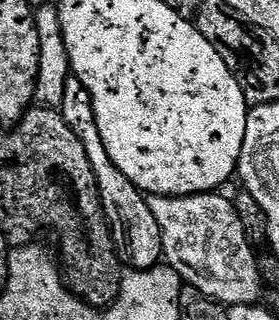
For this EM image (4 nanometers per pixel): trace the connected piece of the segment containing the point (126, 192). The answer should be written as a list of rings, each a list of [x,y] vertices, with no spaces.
[[[70,76],[66,80],[62,113],[66,124],[70,124],[70,128],[82,140],[86,156],[90,160],[90,168],[94,170],[96,187],[100,190],[100,207],[104,209],[108,226],[112,229],[112,239],[121,263],[129,271],[148,270],[152,266],[161,265],[164,249],[158,222],[154,220],[154,214],[150,212],[148,201],[142,191],[133,182],[126,180],[126,176],[122,176],[122,172],[118,172],[118,168],[110,160],[102,144],[102,136],[98,136],[92,98],[75,76]]]

